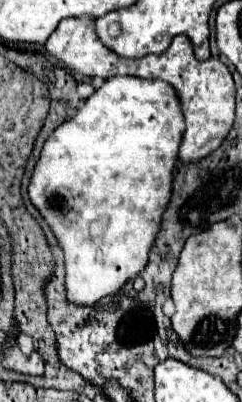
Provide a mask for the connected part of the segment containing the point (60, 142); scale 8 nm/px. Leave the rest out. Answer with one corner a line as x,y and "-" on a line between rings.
111,77
85,101
81,109
77,109
73,119
61,123
45,141
41,157
35,165
35,171
29,183
29,197
31,197
31,203
39,209
39,213
47,219
55,237
59,239
59,245
65,251
65,271
67,271
65,285
67,285
67,299
71,303
93,305
107,295
115,295
131,277
139,275
145,269
147,259
149,259
149,249
153,247
153,241
157,239
157,233
159,233
161,213
165,213
165,205
169,205
169,189
173,185
173,169
179,157
179,145
181,145
183,133
185,133
185,119
183,119
181,103
175,89
167,81
139,79
139,77

